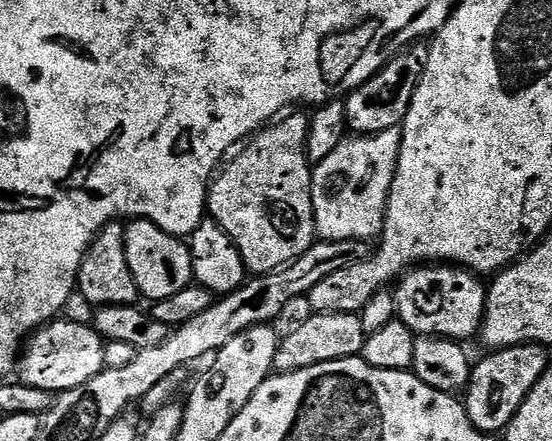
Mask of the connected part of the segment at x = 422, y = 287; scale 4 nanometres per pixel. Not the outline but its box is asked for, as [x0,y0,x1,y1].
[396,264,486,343]

